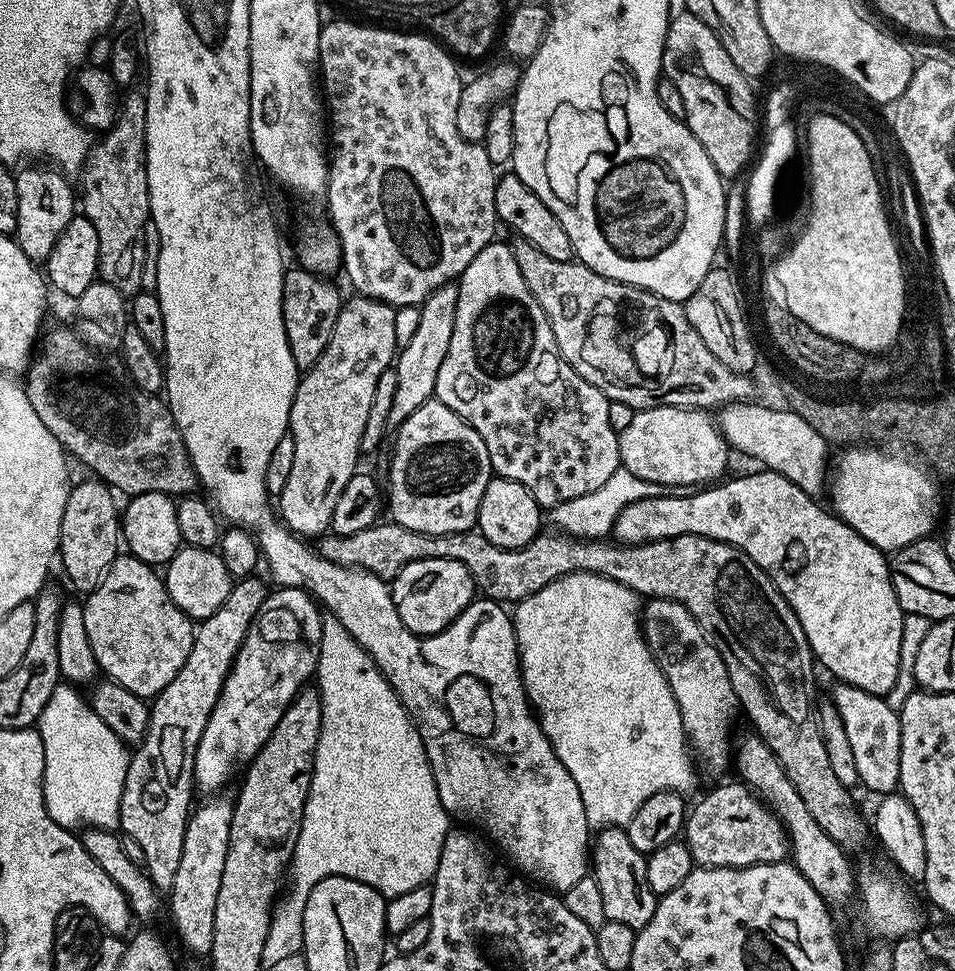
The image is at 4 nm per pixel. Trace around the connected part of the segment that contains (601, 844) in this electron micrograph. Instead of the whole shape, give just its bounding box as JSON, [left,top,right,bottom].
[590,827,657,929]

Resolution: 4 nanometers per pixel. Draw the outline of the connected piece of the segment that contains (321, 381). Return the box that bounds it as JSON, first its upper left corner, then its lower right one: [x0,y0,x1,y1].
[278,294,398,538]

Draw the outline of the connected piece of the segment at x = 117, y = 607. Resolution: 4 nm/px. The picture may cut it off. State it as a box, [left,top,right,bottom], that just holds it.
[83,554,194,698]

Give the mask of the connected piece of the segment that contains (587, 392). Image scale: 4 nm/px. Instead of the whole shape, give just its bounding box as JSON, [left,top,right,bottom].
[434,242,622,510]

